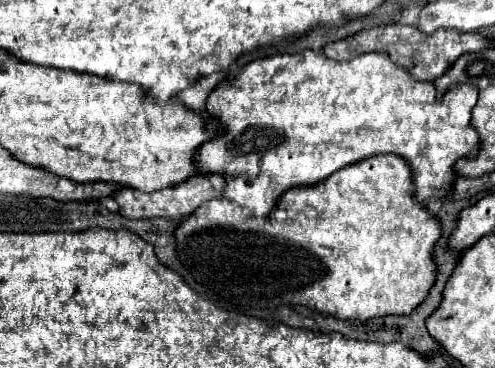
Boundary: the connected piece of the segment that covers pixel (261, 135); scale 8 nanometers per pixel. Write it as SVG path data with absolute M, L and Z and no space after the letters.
M304 50L304 52L298 52L298 54L274 54L274 56L264 56L264 58L258 58L258 60L252 60L248 64L244 64L236 74L230 74L226 80L220 82L220 86L208 96L206 100L206 110L210 114L212 120L218 122L220 130L218 134L200 144L198 150L194 150L194 168L196 168L196 174L200 176L210 176L210 174L220 174L224 176L226 180L226 186L222 188L222 194L220 198L226 198L226 200L232 200L244 208L250 210L250 214L262 210L262 216L266 216L268 212L274 210L274 206L278 204L278 198L288 190L288 188L294 188L294 186L310 186L310 184L318 184L322 182L324 178L328 178L330 174L334 174L336 170L348 166L348 164L354 164L354 162L360 162L364 158L370 158L370 156L376 156L376 154L396 154L396 156L404 156L404 160L410 164L412 172L414 172L414 178L416 178L416 172L418 172L418 202L426 200L426 198L434 198L434 196L446 196L448 188L450 188L450 182L456 180L456 174L454 174L454 162L458 158L464 158L464 156L474 156L476 154L476 148L478 148L478 134L476 130L470 126L470 118L472 118L472 108L476 106L476 88L470 86L470 84L464 84L464 86L456 86L456 88L450 88L444 98L436 98L436 90L430 82L418 82L414 80L406 68L394 64L388 54L382 54L382 52L370 52L370 54L362 54L362 56L356 56L354 60L350 62L332 62L330 58L326 58L324 54L318 54L318 52L312 52L312 50Z

